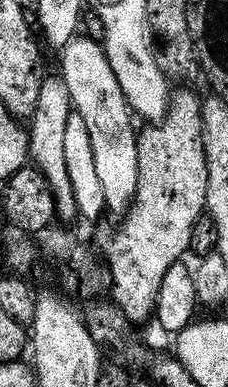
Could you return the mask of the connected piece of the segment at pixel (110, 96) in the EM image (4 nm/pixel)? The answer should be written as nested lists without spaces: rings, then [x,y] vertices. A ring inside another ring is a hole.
[[[75,36],[60,50],[62,69],[60,75],[68,88],[73,111],[84,118],[91,141],[97,177],[110,210],[125,211],[134,200],[138,187],[138,139],[130,123],[132,111],[125,94],[117,84],[116,76],[106,59],[103,47],[85,36]]]

